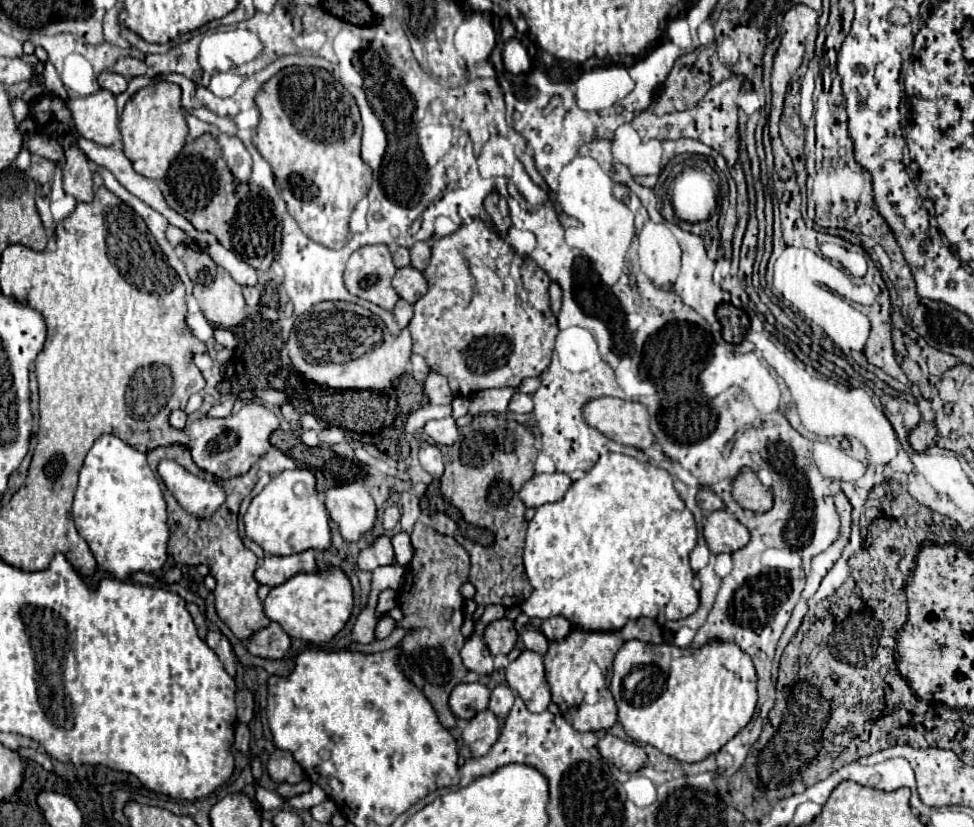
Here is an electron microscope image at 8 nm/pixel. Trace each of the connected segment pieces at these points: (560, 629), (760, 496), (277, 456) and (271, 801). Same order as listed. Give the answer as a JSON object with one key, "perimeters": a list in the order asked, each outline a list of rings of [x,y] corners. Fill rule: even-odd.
{"perimeters":[[[[551,617],[543,621],[539,631],[547,637],[547,641],[563,641],[571,631],[571,623],[565,617]]],[[[743,467],[733,481],[733,499],[743,509],[749,509],[755,513],[765,513],[773,507],[771,487],[765,487],[759,481],[759,477],[747,467]]],[[[271,447],[271,449],[261,457],[259,469],[275,475],[275,473],[281,473],[281,471],[285,471],[285,469],[295,469],[295,461],[293,461],[291,457],[287,457],[287,455],[283,455],[279,449]]],[[[257,787],[255,799],[257,799],[257,803],[261,805],[263,811],[277,811],[277,809],[283,807],[283,801],[281,801],[281,797],[277,793],[267,791],[267,789],[261,789],[261,787]]]]}

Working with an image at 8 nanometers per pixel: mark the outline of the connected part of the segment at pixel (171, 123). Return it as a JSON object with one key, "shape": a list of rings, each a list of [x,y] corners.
{"shape":[[[159,81],[139,89],[123,109],[119,129],[123,137],[123,153],[133,163],[133,169],[149,179],[165,179],[171,163],[183,151],[189,131],[181,113],[181,87]]]}

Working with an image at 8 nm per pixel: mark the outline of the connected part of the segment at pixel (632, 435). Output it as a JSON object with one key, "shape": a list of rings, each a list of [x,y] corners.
{"shape":[[[617,397],[589,399],[583,405],[583,419],[615,443],[637,449],[645,449],[655,443],[653,433],[649,431],[647,409],[641,403]]]}

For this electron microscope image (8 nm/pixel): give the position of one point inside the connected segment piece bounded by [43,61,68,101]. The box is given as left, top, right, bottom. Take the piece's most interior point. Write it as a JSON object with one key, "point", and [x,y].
{"point":[53,83]}

